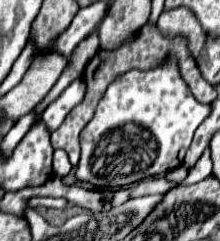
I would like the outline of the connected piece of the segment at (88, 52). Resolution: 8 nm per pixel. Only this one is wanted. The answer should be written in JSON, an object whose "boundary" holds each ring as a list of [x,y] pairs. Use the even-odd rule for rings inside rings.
{"boundary":[[[93,32],[89,38],[85,38],[85,40],[73,50],[73,54],[71,54],[71,58],[69,58],[69,64],[67,64],[67,68],[63,70],[61,78],[59,78],[57,84],[51,88],[51,92],[45,96],[45,100],[37,106],[35,124],[37,124],[37,120],[41,120],[43,110],[45,110],[53,100],[59,98],[59,94],[61,94],[67,86],[71,86],[71,82],[75,82],[77,78],[81,78],[81,74],[83,74],[83,70],[85,70],[85,64],[87,64],[97,52],[99,52],[99,32]]]}

